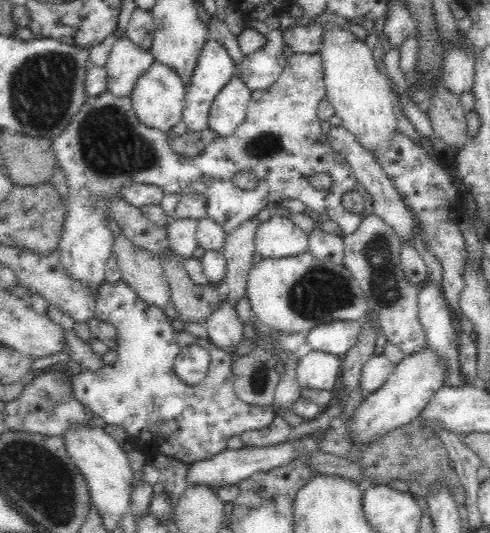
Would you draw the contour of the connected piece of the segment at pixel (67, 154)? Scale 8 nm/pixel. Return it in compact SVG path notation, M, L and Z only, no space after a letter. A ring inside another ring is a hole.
M288 52L287 64L282 72L282 75L268 88L267 90L252 90L251 91L251 100L249 102L248 111L246 119L244 123L237 128L232 136L228 136L228 138L218 138L216 137L213 140L213 143L210 143L199 155L193 157L185 157L184 155L176 153L171 149L169 145L167 133L162 132L161 130L152 129L150 126L145 126L136 115L136 112L133 108L133 102L131 96L118 97L114 94L110 94L108 91L102 92L100 96L90 96L85 100L85 104L82 106L82 109L76 117L70 122L70 126L66 128L66 131L62 132L58 138L54 138L52 140L52 148L55 152L55 159L61 166L63 170L64 177L66 177L66 183L68 183L67 196L65 197L65 205L66 205L66 214L63 224L62 234L59 236L59 244L58 247L60 249L60 261L64 263L64 269L72 275L72 279L76 279L80 281L80 283L86 285L86 287L90 287L90 293L93 294L94 291L97 291L99 284L105 280L105 264L108 260L108 257L112 254L112 246L114 242L114 235L112 231L110 231L109 222L110 217L108 217L108 213L100 207L100 202L102 200L110 200L110 198L121 198L120 192L129 185L153 185L158 186L161 190L164 190L165 195L178 193L181 195L184 194L192 194L192 193L200 193L207 198L207 216L212 220L216 221L227 234L230 234L239 224L246 222L249 218L252 218L254 215L259 213L261 208L264 208L267 204L270 203L280 203L282 200L286 199L295 199L302 201L307 208L312 211L320 212L320 214L324 214L327 220L334 221L334 224L339 226L341 232L344 235L352 234L359 226L359 224L364 220L367 216L371 214L375 214L373 211L373 197L369 195L368 190L356 179L354 171L350 166L350 163L339 153L336 152L331 144L328 142L327 134L323 134L321 130L321 119L317 114L317 108L319 102L326 96L327 87L325 84L325 73L324 73L324 60L320 54L301 54L301 53L292 53ZM235 172L254 172L256 176L258 176L258 186L254 188L254 190L241 190L240 188L236 188L232 182L232 175ZM322 173L330 176L330 188L326 188L326 190L317 190L310 185L309 179L312 175ZM348 190L358 190L365 199L364 202L366 206L364 206L364 211L360 212L360 214L352 214L345 210L345 208L341 205L342 194L344 192L348 192Z

